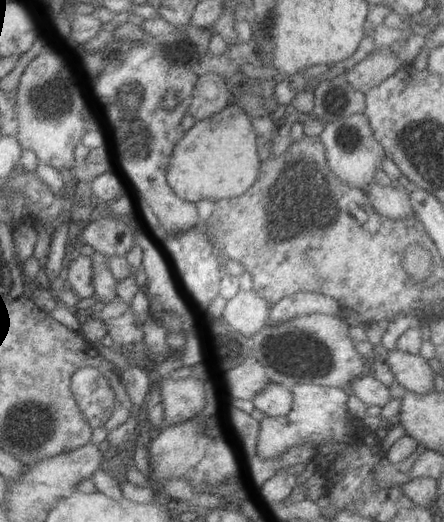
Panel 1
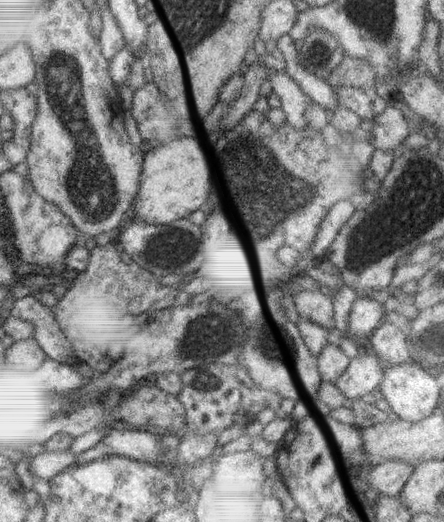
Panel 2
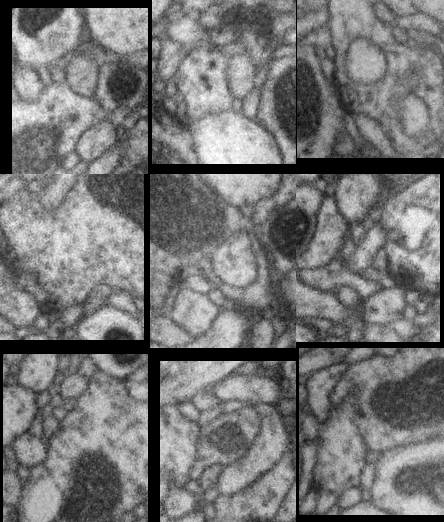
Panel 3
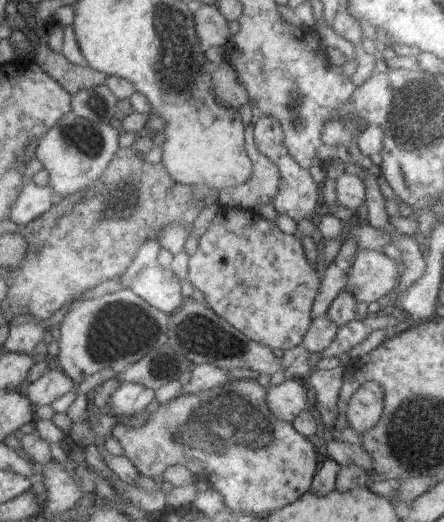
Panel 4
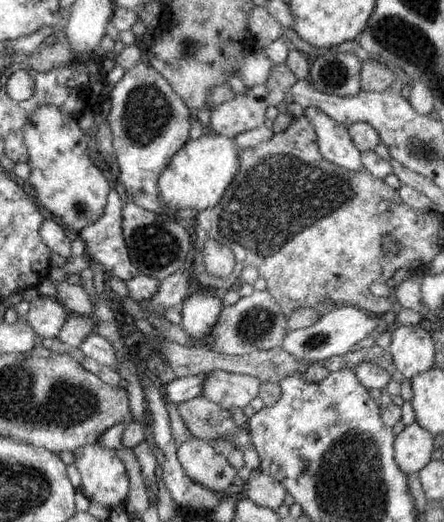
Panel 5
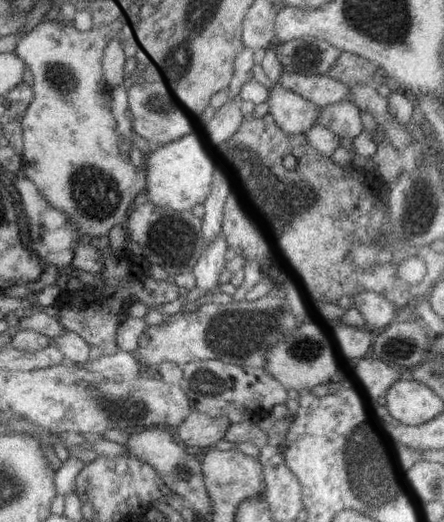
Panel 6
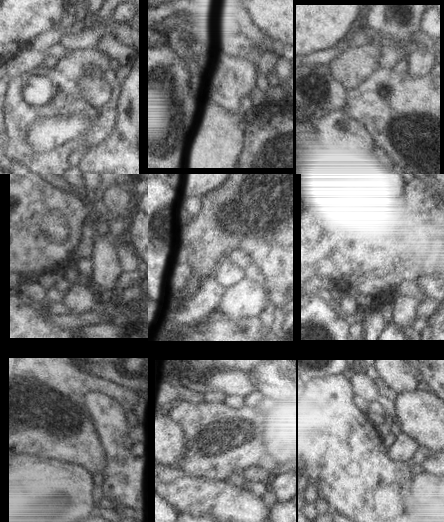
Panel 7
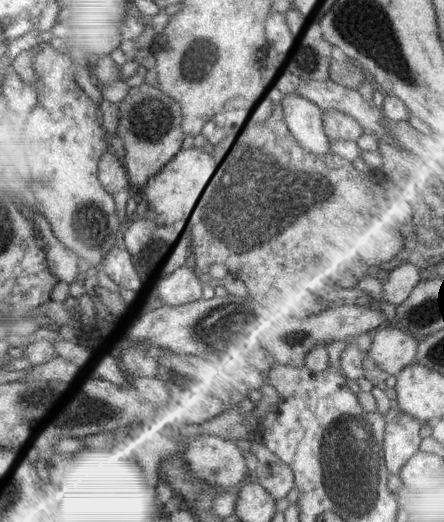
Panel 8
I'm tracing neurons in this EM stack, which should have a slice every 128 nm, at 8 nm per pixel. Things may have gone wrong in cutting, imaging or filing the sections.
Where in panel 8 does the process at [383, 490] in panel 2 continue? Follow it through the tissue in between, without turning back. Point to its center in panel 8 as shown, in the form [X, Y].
[402, 442]

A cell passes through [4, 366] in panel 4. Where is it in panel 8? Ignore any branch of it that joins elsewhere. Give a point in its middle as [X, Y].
[394, 352]

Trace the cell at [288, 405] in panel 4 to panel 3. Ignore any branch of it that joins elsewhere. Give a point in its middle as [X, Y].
[273, 440]

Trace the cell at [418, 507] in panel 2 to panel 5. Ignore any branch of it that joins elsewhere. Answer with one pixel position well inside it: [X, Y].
[438, 478]

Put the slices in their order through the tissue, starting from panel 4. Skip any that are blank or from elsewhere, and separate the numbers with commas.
4, 1, 7, 3, 5, 8, 6, 2

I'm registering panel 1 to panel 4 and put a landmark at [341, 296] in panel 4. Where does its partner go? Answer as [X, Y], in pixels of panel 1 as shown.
[117, 289]

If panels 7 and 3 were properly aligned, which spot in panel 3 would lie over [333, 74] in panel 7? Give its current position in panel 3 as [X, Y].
[100, 82]

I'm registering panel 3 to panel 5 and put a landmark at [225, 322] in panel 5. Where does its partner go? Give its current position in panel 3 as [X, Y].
[221, 319]

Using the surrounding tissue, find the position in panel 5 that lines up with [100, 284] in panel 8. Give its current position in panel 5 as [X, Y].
[87, 263]

